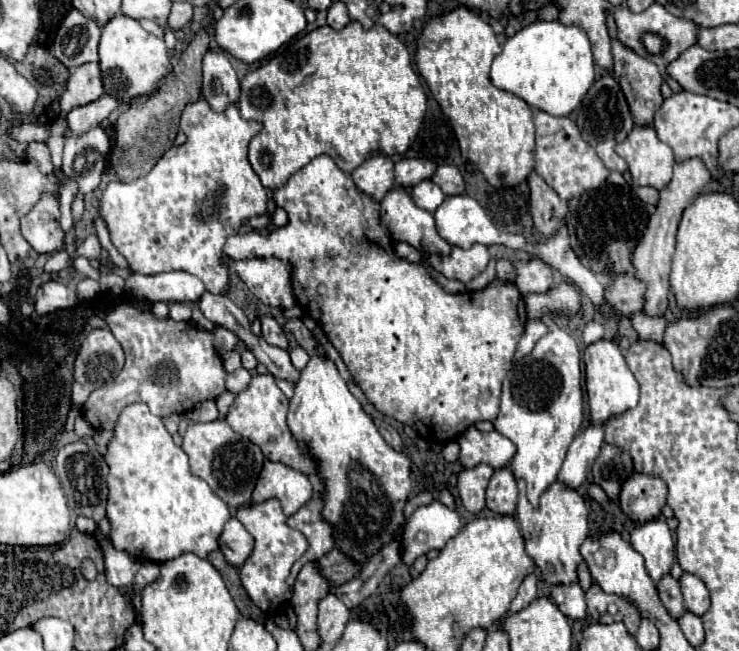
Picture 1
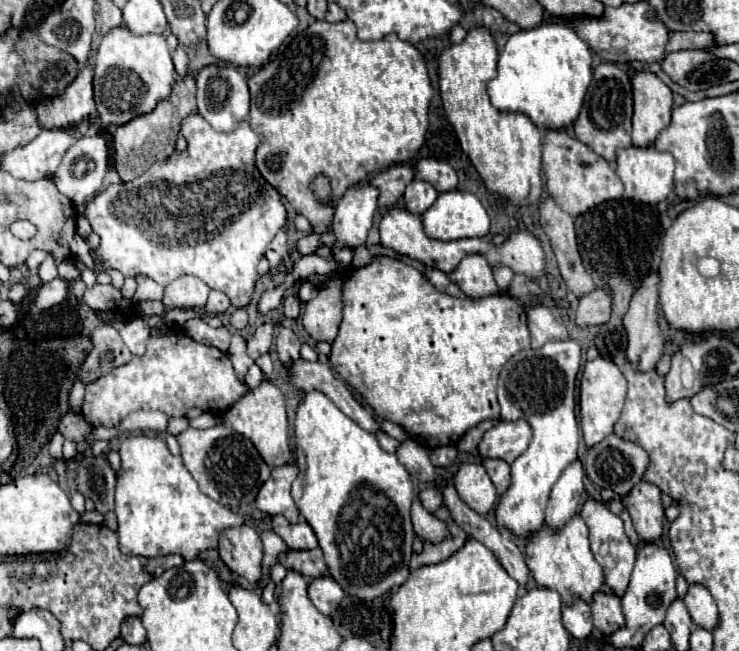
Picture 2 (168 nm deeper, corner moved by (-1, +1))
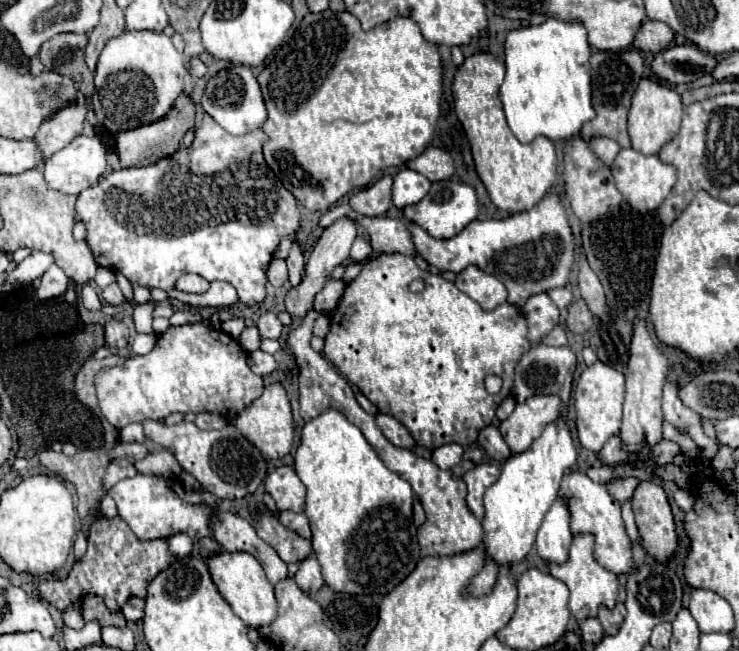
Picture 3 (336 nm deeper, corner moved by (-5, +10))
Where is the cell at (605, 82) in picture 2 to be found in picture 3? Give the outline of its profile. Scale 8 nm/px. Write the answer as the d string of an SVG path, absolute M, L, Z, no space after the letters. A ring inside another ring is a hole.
M636 48L622 50L622 52L596 52L592 54L592 106L596 110L596 118L582 126L580 136L588 142L592 138L610 138L618 142L622 148L630 148L628 138L628 110L632 102L632 94L638 88L638 82L644 74L644 62Z

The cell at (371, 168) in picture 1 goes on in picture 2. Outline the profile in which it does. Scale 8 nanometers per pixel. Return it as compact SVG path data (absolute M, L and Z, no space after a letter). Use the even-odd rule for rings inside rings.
M358 183L350 187L344 193L334 215L332 231L336 235L336 241L332 245L332 253L346 247L356 249L364 245L376 209L378 209L378 189L374 189L368 183Z

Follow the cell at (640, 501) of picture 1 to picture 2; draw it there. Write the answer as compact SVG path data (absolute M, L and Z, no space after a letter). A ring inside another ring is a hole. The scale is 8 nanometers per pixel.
M640 481L632 487L632 491L624 497L624 505L632 517L636 533L642 541L660 541L664 507L660 489L648 481Z

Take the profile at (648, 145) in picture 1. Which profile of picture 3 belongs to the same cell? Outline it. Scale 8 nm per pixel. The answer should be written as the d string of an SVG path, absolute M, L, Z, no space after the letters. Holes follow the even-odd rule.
M622 148L610 168L616 180L616 188L620 188L626 202L638 212L656 210L664 202L664 198L670 194L678 176L678 170L674 166L662 162L658 156L644 156L642 152L634 148Z

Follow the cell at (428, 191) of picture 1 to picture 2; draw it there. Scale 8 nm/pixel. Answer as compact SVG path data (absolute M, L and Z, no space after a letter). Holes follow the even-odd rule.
M416 179L410 185L406 185L404 207L410 213L422 213L436 201L436 197L438 197L438 191L430 183Z

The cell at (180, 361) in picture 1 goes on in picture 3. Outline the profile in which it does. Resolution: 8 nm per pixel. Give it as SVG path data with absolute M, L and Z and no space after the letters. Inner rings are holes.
M184 324L184 326L170 326L164 334L158 336L156 346L152 352L144 356L130 356L122 364L102 368L94 376L96 384L96 398L102 414L106 420L116 426L124 428L132 422L142 422L146 418L152 420L164 420L172 412L214 412L222 414L228 420L234 418L240 410L244 410L250 402L254 402L262 390L264 380L262 376L256 376L246 362L248 354L240 348L240 344L224 334L222 330L214 330L204 324Z

